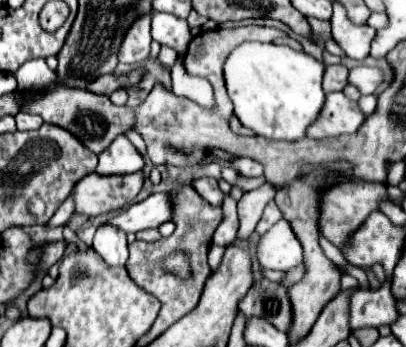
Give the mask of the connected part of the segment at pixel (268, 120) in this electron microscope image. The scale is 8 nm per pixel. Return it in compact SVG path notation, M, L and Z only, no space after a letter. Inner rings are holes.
M248 41L238 45L224 63L224 81L240 123L256 135L276 141L298 141L324 105L324 65L286 45Z

